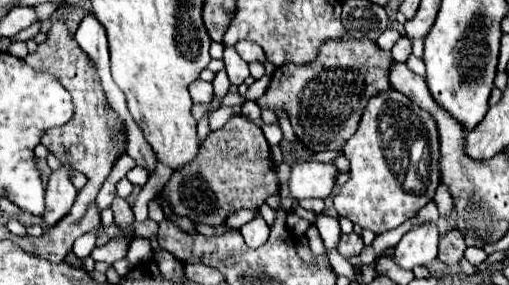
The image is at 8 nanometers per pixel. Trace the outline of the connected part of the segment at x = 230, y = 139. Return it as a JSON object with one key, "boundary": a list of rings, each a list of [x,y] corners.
{"boundary":[[[231,116],[223,128],[209,132],[197,158],[175,172],[163,190],[175,214],[209,226],[225,224],[227,216],[235,210],[257,208],[273,194],[279,194],[279,180],[273,168],[271,148],[261,128],[245,116]]]}

